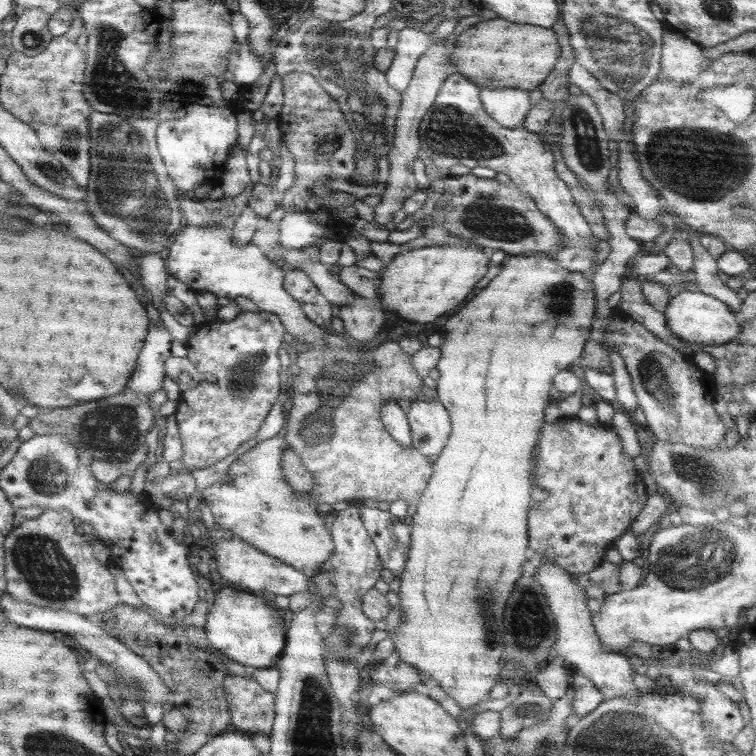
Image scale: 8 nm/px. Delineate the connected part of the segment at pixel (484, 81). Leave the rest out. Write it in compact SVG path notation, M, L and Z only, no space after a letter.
M493 18L493 20L479 22L475 26L467 28L465 32L459 33L459 36L455 39L454 48L448 54L448 57L455 72L462 74L469 82L473 82L480 88L489 90L496 88L519 88L533 92L536 95L537 88L543 82L543 79L551 75L559 52L560 47L558 46L556 34L550 28L511 24L507 20Z

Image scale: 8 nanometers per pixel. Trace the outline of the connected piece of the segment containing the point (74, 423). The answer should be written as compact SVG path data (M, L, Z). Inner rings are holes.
M123 390L115 396L97 400L97 402L85 402L79 406L69 406L69 408L39 409L36 416L28 418L26 424L33 434L46 435L57 433L63 435L67 441L71 441L77 452L90 451L91 459L101 460L119 469L119 474L130 474L145 461L147 445L145 445L145 434L154 427L156 414L151 410L148 398L142 395L135 395Z

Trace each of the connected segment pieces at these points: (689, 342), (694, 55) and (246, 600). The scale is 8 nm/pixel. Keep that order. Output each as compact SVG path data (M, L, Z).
M672 291L672 296L667 302L664 311L665 329L679 342L687 346L696 348L699 346L719 346L731 340L735 340L741 334L741 324L739 324L736 314L731 312L727 304L711 296L699 292Z
M665 29L660 48L660 70L669 81L677 84L691 80L697 73L707 69L711 60L703 56L701 47L684 34Z
M219 586L202 629L205 631L206 641L229 660L244 667L271 668L275 666L275 661L279 660L283 650L287 626L277 611L278 609L265 602L258 594L240 588Z

